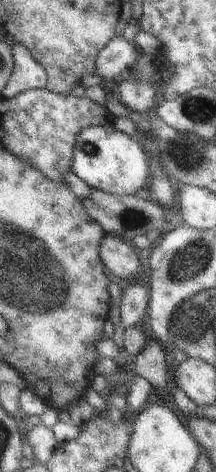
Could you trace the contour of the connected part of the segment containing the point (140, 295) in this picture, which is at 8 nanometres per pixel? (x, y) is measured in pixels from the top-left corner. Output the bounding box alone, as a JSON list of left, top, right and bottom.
[120,279,149,330]

